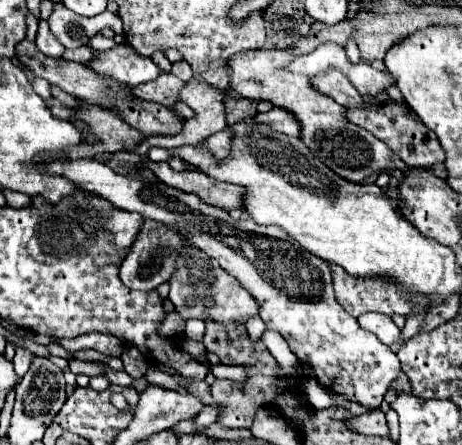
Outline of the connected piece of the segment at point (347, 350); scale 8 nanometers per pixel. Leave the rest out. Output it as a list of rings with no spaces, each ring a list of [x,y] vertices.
[[[95,159],[49,163],[49,171],[73,179],[81,189],[107,199],[117,209],[137,211],[143,219],[153,219],[177,229],[191,245],[217,259],[225,271],[231,271],[231,275],[243,283],[243,287],[261,303],[259,317],[265,321],[267,329],[285,337],[289,349],[299,361],[305,361],[323,387],[365,409],[377,409],[381,405],[391,381],[401,373],[401,363],[387,345],[373,333],[361,329],[357,319],[337,303],[331,269],[325,259],[305,251],[279,227],[257,225],[251,217],[235,221],[227,211],[207,205],[195,193],[173,189],[161,181],[143,183],[119,175]]]

